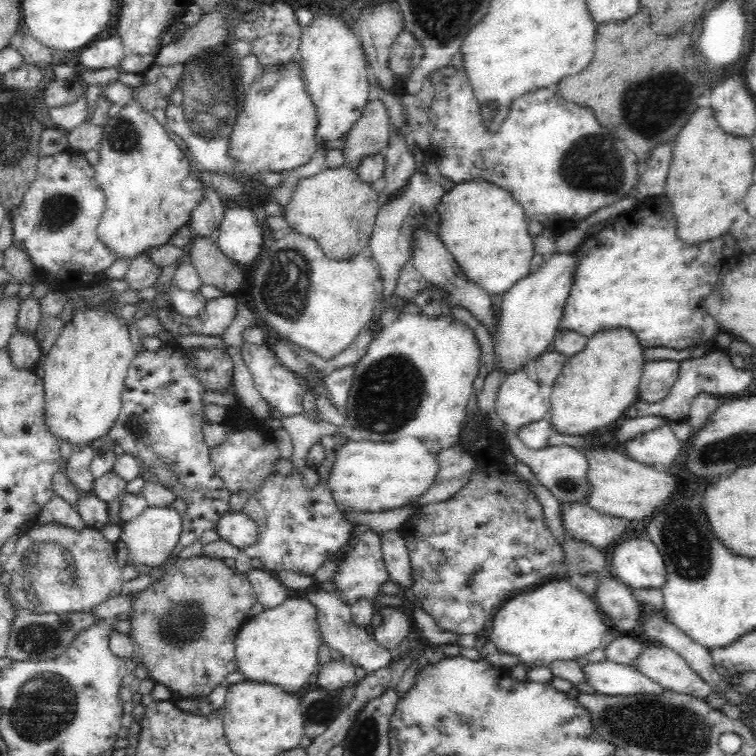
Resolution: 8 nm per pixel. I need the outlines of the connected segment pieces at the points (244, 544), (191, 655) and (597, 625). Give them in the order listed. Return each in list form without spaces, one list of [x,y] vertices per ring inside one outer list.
[[[226,512],[215,527],[219,538],[246,549],[258,542],[258,526],[244,512]]]
[[[204,554],[192,556],[186,559],[178,559],[177,563],[170,567],[158,580],[154,581],[147,589],[135,592],[131,596],[131,607],[128,612],[127,621],[130,623],[129,637],[132,641],[134,650],[133,660],[142,663],[143,667],[148,671],[149,678],[154,680],[155,684],[162,684],[170,691],[176,692],[182,698],[206,699],[213,692],[219,683],[224,683],[226,675],[237,669],[235,656],[235,640],[240,627],[249,619],[253,604],[258,602],[256,593],[248,581],[248,577],[242,571],[230,569],[222,559],[209,557]]]
[[[568,578],[550,580],[548,584],[542,584],[540,588],[512,596],[506,600],[495,612],[492,620],[492,630],[487,634],[486,640],[492,649],[500,653],[514,655],[520,659],[520,664],[528,667],[550,666],[556,660],[574,661],[579,657],[585,657],[605,644],[603,634],[610,628],[608,621],[597,607],[594,596],[586,596],[576,584],[572,585]]]

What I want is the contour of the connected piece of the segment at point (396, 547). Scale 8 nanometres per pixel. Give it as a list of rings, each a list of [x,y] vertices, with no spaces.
[[[390,530],[380,536],[382,543],[383,559],[390,580],[394,582],[402,591],[403,588],[412,588],[414,575],[412,575],[412,565],[408,547],[398,530]]]

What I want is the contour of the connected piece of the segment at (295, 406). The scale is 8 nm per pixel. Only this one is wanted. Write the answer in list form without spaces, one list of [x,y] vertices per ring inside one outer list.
[[[264,342],[256,344],[256,360],[252,360],[250,373],[256,390],[271,408],[282,416],[304,413],[305,388],[292,370],[278,362],[274,351]]]

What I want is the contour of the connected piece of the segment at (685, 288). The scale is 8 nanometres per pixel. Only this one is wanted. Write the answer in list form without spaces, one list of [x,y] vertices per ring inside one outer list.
[[[663,194],[648,197],[630,211],[608,220],[601,231],[587,236],[576,248],[577,263],[559,328],[594,336],[606,329],[627,328],[640,341],[642,348],[666,347],[682,350],[694,348],[714,340],[720,326],[709,315],[705,298],[727,272],[738,264],[742,254],[734,237],[726,232],[700,246],[689,246],[676,234],[677,220]]]

